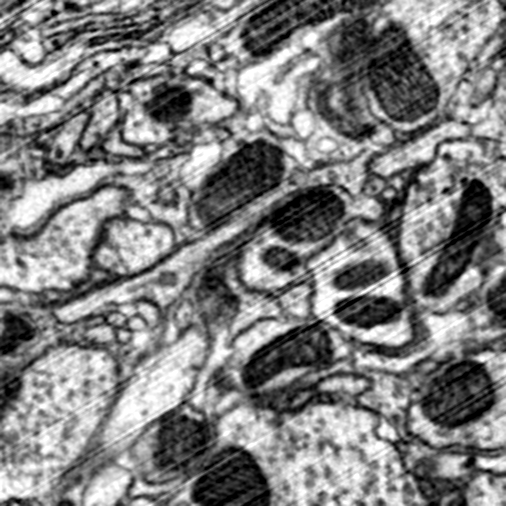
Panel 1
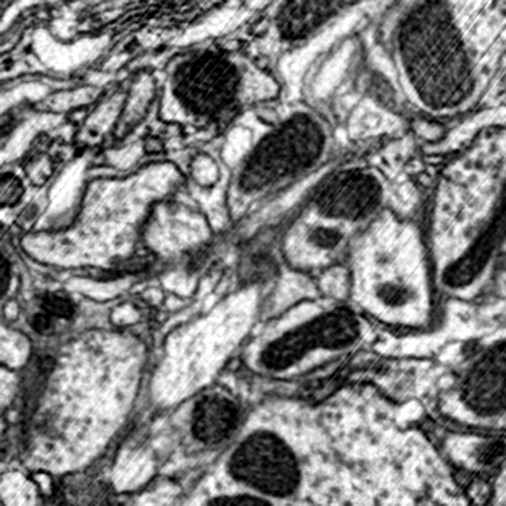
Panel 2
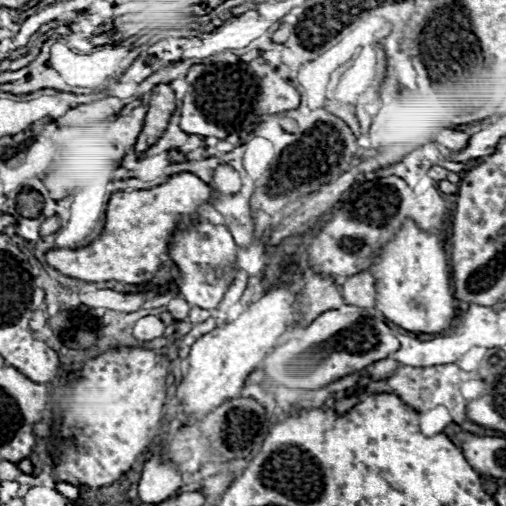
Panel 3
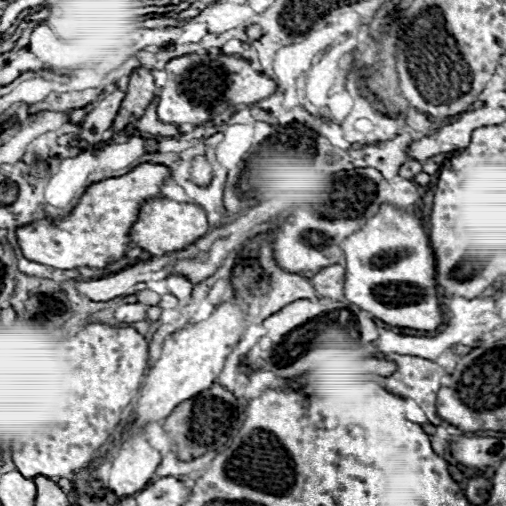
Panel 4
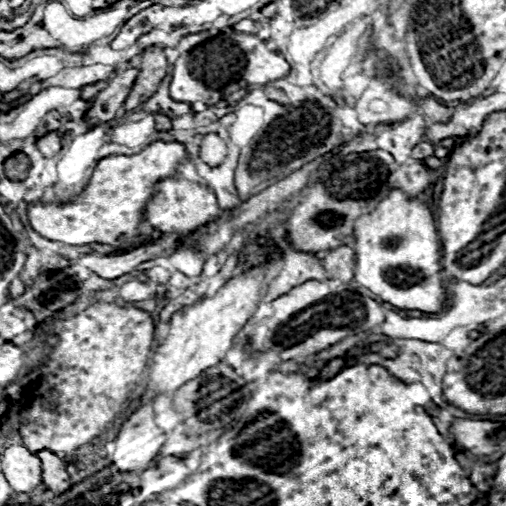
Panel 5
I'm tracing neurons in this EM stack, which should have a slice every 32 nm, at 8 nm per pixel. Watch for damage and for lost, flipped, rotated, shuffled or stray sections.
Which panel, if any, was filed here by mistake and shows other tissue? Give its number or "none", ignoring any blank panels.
none

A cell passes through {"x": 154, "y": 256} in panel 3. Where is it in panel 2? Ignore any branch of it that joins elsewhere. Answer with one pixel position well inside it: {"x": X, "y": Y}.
{"x": 108, "y": 230}

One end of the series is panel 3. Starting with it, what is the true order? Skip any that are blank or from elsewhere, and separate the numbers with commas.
3, 2, 5, 4, 1

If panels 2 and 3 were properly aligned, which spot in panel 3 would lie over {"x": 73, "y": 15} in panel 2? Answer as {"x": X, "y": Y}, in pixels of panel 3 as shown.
{"x": 91, "y": 28}

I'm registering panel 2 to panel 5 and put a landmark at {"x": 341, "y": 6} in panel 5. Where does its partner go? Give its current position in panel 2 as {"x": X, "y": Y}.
{"x": 328, "y": 24}

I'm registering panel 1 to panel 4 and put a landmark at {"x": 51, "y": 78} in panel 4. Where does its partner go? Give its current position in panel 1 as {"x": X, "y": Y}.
{"x": 16, "y": 102}

